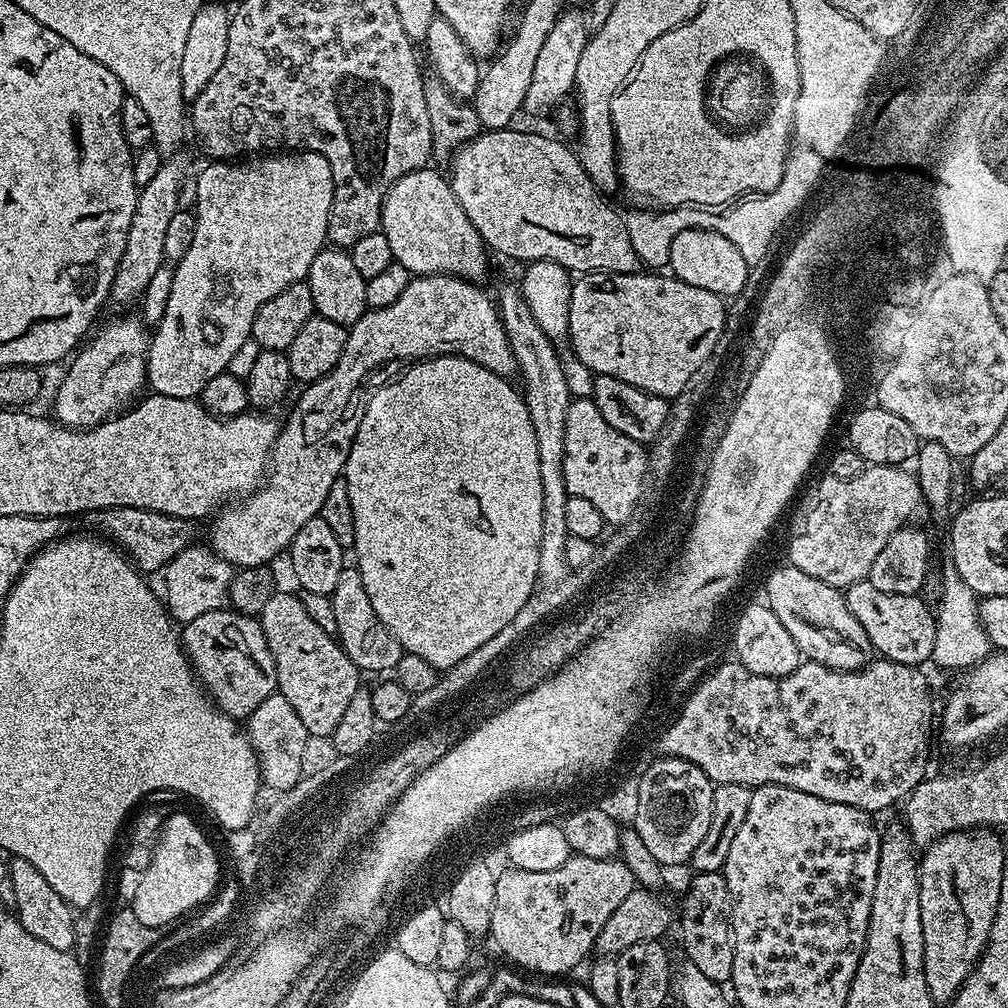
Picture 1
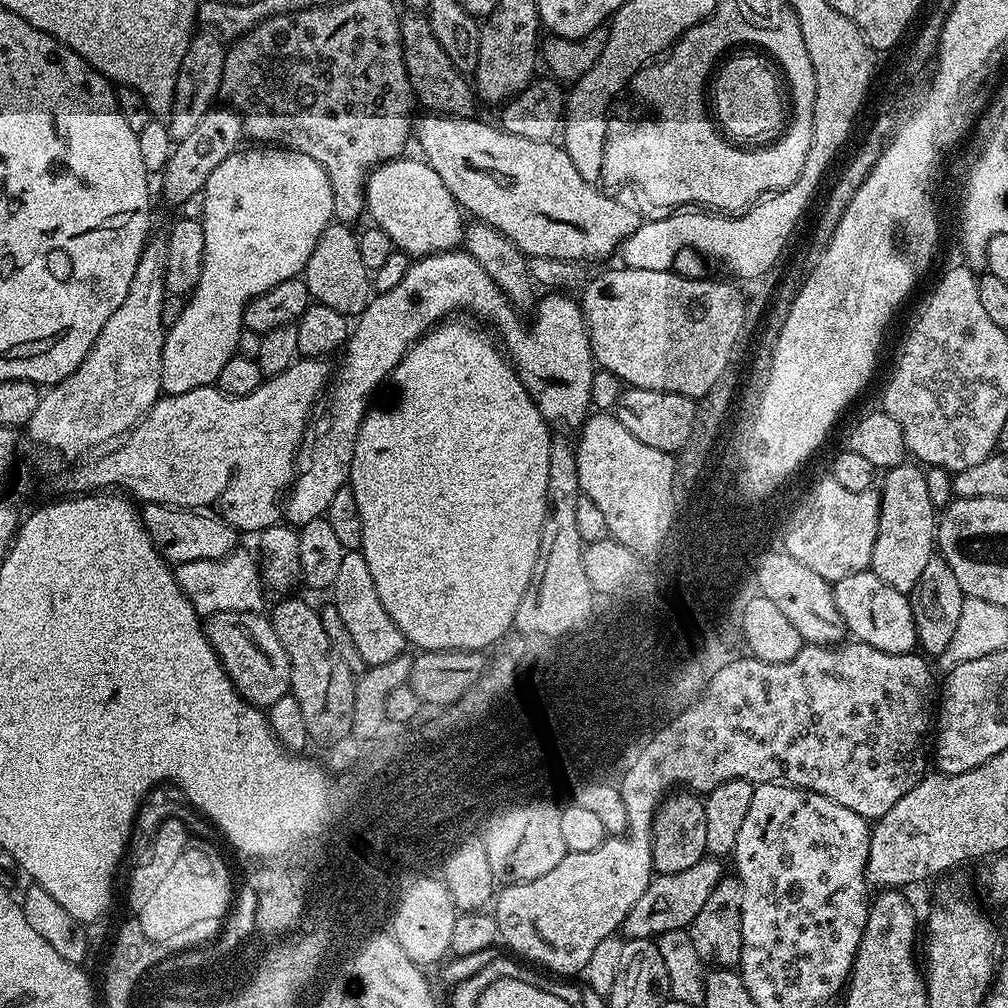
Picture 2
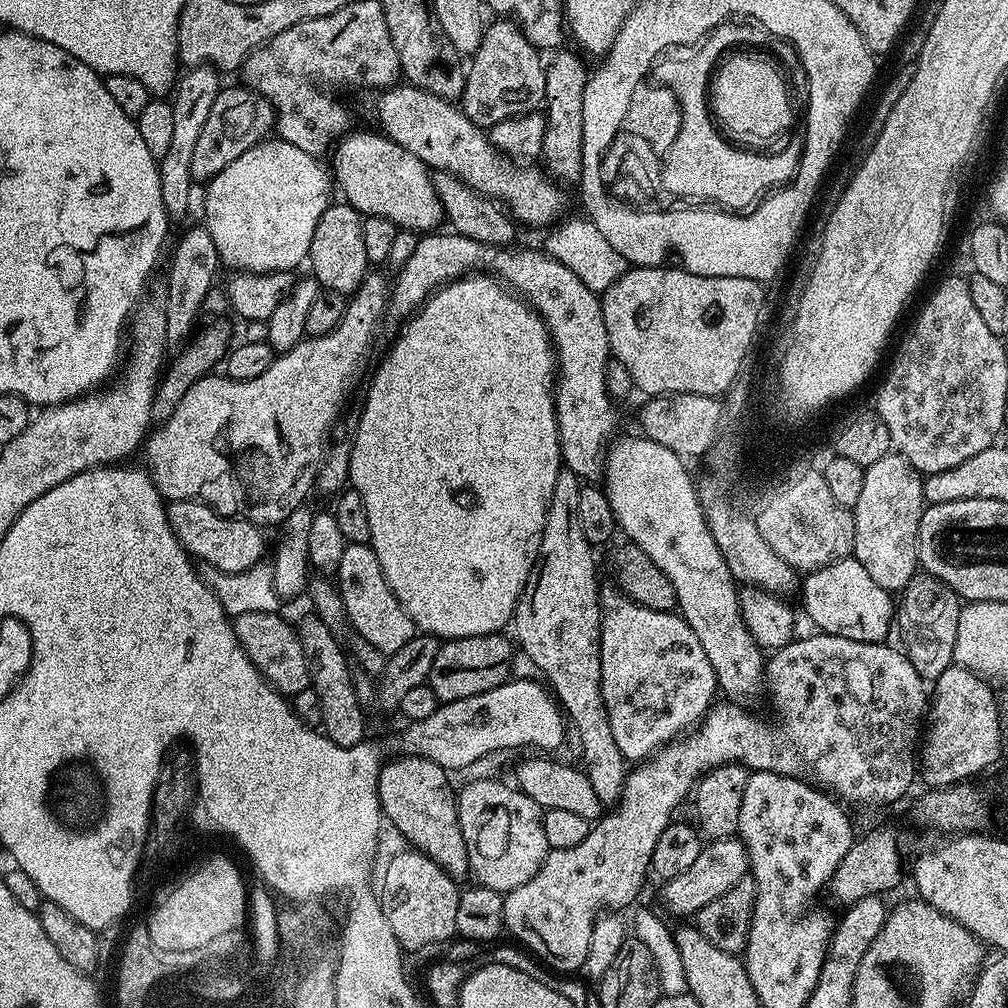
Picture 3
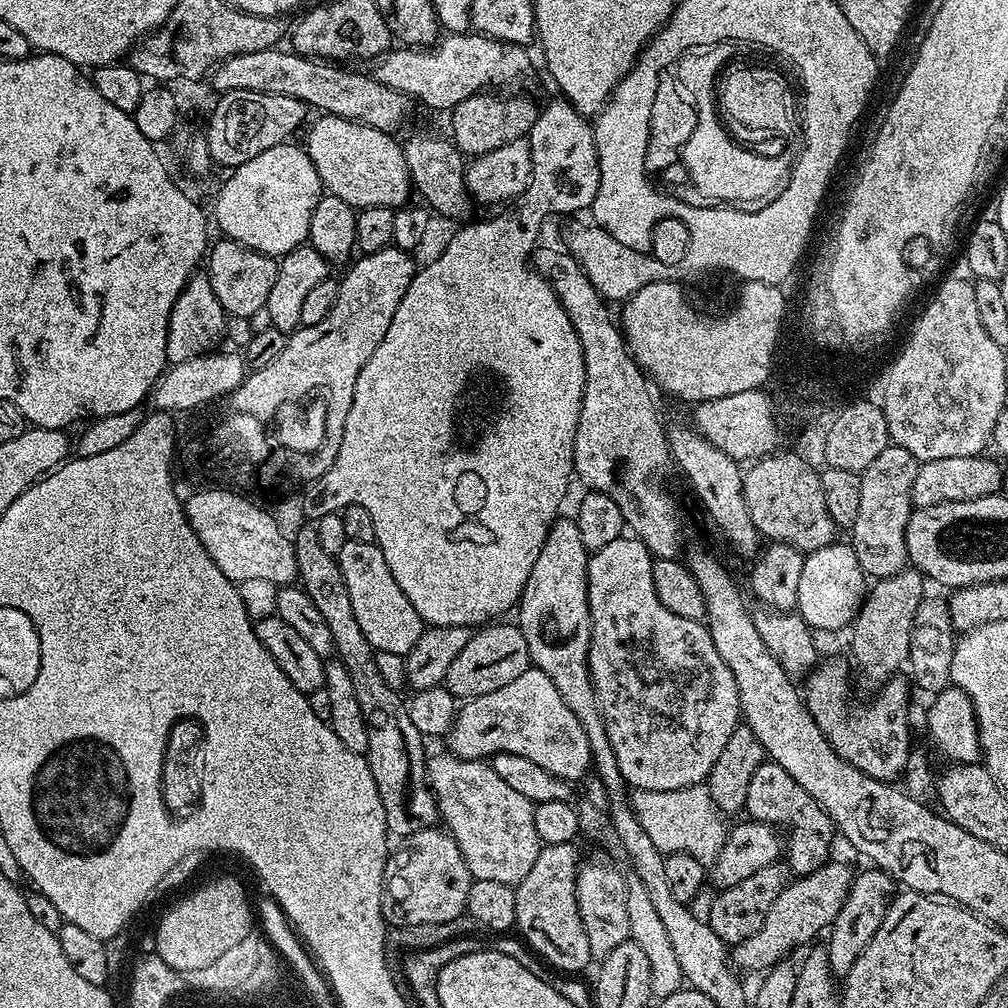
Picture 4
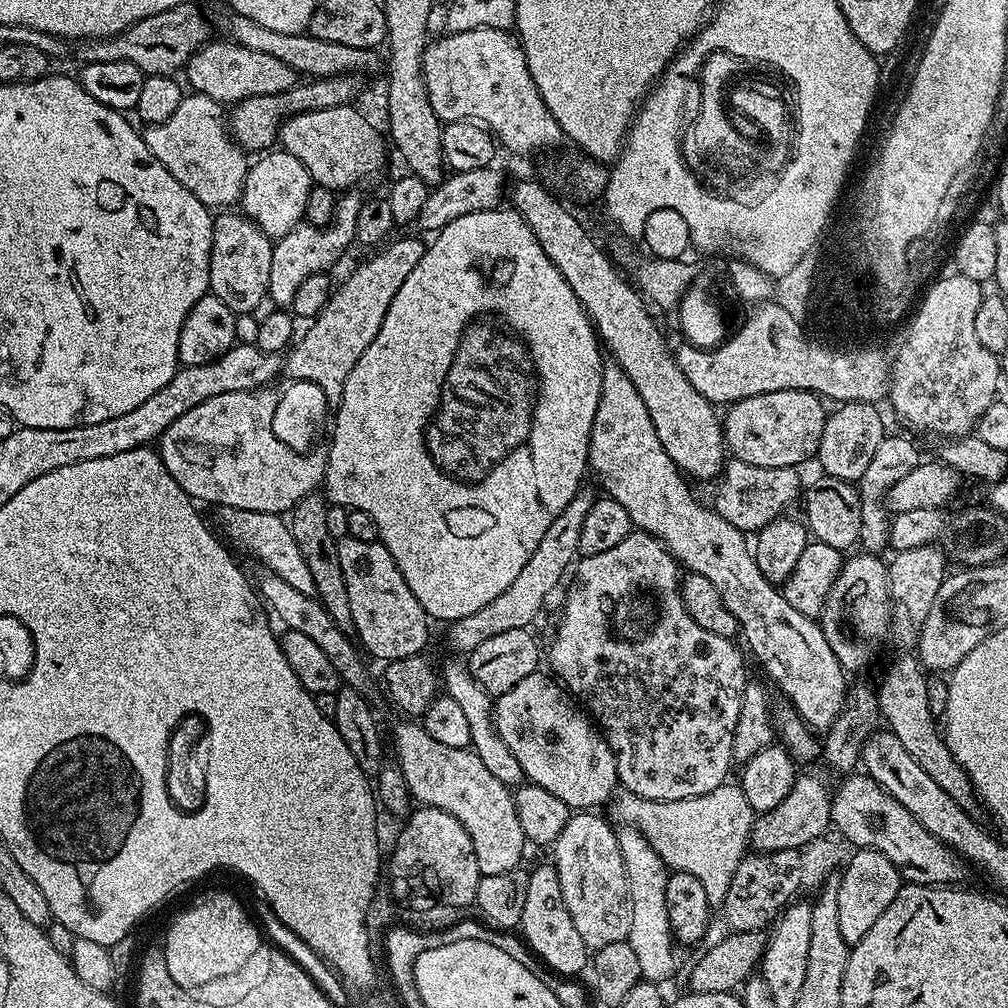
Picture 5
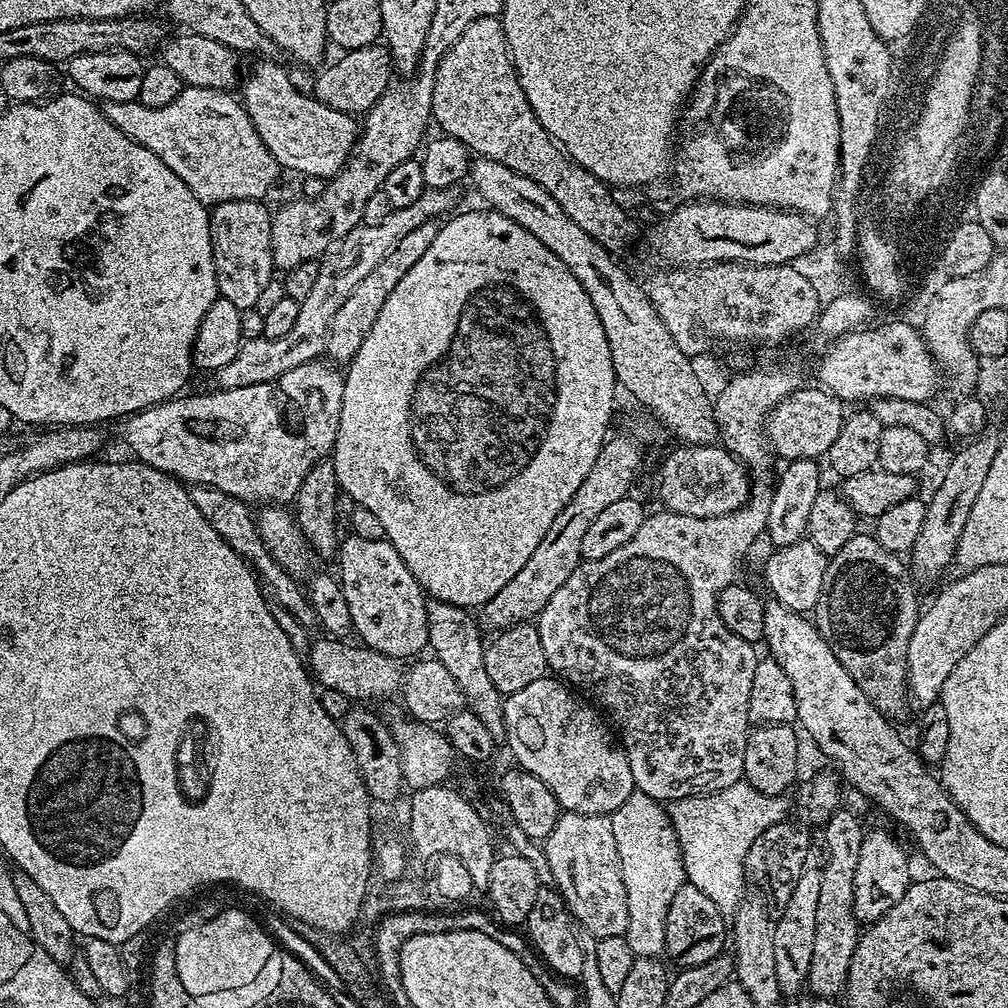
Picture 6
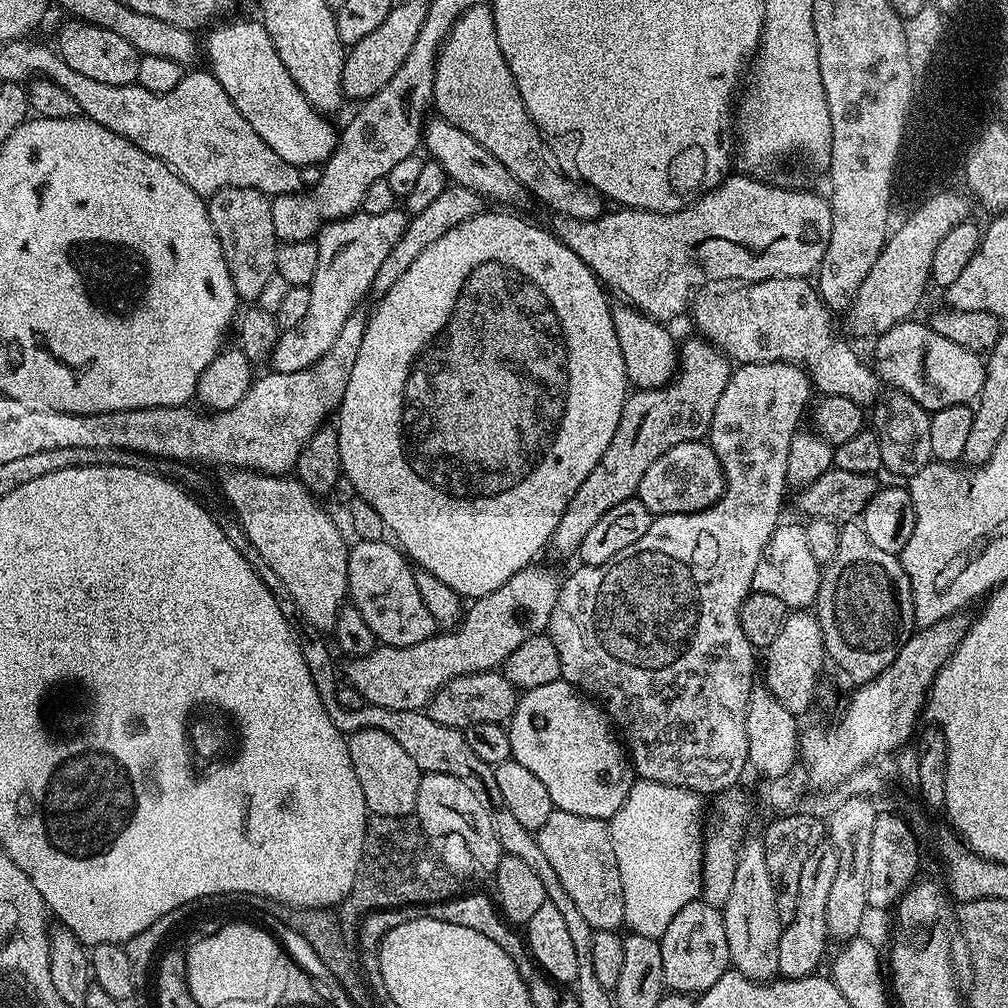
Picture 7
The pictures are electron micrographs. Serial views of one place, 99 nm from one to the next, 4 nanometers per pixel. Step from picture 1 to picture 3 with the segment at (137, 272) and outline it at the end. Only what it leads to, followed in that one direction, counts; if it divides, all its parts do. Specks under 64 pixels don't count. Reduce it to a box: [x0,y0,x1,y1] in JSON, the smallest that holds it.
[190,86,276,181]

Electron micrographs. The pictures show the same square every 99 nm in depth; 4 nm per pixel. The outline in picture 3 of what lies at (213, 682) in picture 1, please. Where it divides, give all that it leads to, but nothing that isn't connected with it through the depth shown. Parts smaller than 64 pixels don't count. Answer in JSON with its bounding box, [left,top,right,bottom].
[235,612,312,698]

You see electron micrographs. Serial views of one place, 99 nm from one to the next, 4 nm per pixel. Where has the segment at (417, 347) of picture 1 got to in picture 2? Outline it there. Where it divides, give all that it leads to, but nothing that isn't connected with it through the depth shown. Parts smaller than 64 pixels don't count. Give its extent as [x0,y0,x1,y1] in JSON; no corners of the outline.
[282,250,598,526]

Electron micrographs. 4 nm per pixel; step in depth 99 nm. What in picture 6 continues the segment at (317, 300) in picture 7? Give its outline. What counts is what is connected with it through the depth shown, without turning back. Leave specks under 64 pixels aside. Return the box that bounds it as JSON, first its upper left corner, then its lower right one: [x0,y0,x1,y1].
[214,188,456,389]

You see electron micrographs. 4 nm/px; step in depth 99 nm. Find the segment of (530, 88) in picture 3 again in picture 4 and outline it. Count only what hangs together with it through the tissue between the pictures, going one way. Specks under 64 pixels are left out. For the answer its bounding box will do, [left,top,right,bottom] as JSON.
[450,94,538,157]

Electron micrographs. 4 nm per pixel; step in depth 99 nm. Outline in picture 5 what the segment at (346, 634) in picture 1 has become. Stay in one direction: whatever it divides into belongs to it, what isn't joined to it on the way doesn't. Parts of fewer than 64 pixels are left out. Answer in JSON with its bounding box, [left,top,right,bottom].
[338,535,430,662]

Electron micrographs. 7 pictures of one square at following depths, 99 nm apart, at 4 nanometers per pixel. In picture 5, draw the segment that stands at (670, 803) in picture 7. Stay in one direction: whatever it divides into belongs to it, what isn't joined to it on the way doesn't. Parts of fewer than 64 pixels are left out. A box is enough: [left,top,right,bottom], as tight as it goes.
[616,827,676,982]

